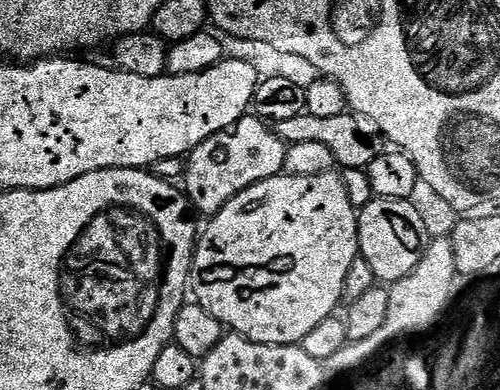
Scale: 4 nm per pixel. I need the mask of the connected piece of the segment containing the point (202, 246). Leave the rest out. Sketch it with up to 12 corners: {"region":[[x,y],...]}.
{"region":[[340,173],[277,174],[200,231],[191,294],[304,343],[359,257]]}

